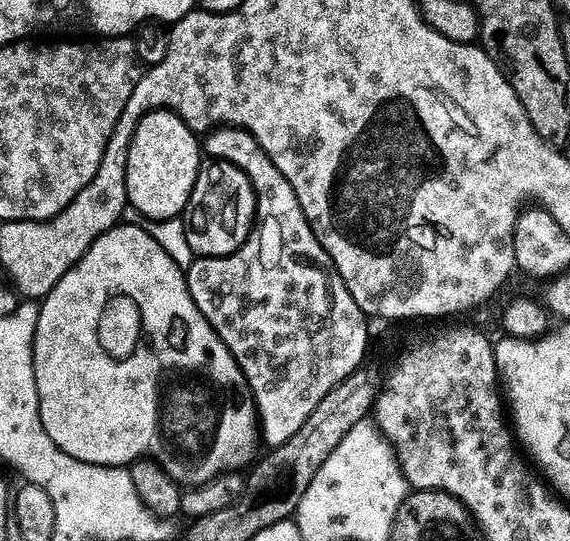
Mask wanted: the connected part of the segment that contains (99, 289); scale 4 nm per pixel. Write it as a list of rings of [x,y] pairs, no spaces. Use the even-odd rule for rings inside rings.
[[[121,224],[106,232],[106,236],[98,239],[86,256],[43,299],[34,340],[34,356],[34,376],[38,384],[40,419],[44,431],[50,440],[54,440],[54,444],[58,444],[58,448],[62,448],[65,459],[73,463],[128,468],[133,462],[151,460],[158,463],[181,488],[195,488],[214,483],[226,474],[243,471],[243,466],[251,467],[257,461],[256,448],[262,444],[260,420],[246,376],[242,368],[238,368],[230,348],[226,348],[218,332],[214,332],[206,316],[202,316],[198,304],[194,304],[185,267],[170,260],[166,248],[162,248],[162,244],[158,244],[158,240],[154,240],[154,236],[150,236],[143,225]]]

